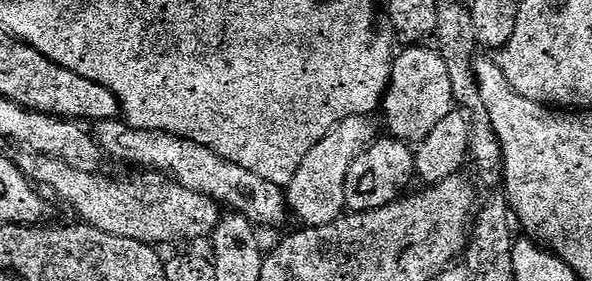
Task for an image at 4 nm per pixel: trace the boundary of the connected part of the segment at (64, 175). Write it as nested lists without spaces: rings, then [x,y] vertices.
[[[32,153],[29,177],[40,187],[48,186],[60,194],[86,225],[106,234],[121,236],[125,240],[137,240],[153,247],[159,242],[195,242],[198,238],[210,239],[221,217],[216,203],[203,194],[186,190],[163,176],[140,173],[140,178],[127,178],[124,182],[113,182],[102,178],[102,173],[71,166],[60,158],[49,158],[45,154]]]

